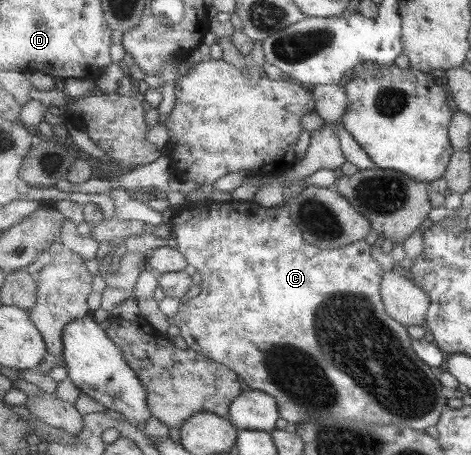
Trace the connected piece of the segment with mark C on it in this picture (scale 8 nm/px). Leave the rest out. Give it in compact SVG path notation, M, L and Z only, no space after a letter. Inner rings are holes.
M294 181L290 187L288 187L284 192L284 204L276 207L262 207L256 203L256 201L236 201L229 200L225 202L204 202L203 200L195 201L195 202L186 202L182 206L176 207L176 213L172 216L172 244L174 244L177 250L180 250L182 254L185 255L187 262L192 265L196 269L196 271L202 276L202 283L200 285L201 291L191 299L188 299L182 306L178 309L178 312L174 314L173 317L168 318L169 324L172 326L177 325L179 329L181 329L181 337L188 344L188 348L192 348L199 353L205 354L208 358L213 358L214 360L221 362L222 364L228 365L236 374L238 374L239 378L244 383L245 387L250 388L252 390L261 390L270 396L274 396L277 399L278 407L280 408L281 418L285 419L289 428L294 429L298 423L304 422L306 419L317 419L322 417L332 417L339 419L358 419L359 421L366 421L367 423L394 423L409 426L414 430L426 430L428 426L437 426L439 423L440 417L444 412L444 409L447 409L448 398L444 396L444 385L441 383L441 380L434 376L434 372L432 372L432 367L428 366L426 362L424 362L415 351L413 347L412 338L410 338L410 334L408 334L408 330L406 330L406 326L401 322L398 322L397 319L391 316L391 314L385 309L385 303L383 302L383 298L381 295L381 278L382 278L382 270L380 264L374 260L374 256L372 256L371 250L371 239L364 239L361 241L356 241L350 243L350 246L342 246L342 248L336 248L334 250L322 250L322 248L314 247L313 244L310 244L305 238L302 232L301 227L294 222L294 219L291 217L290 211L287 209L287 204L294 197L300 196L304 190L306 190L306 183L302 181Z

